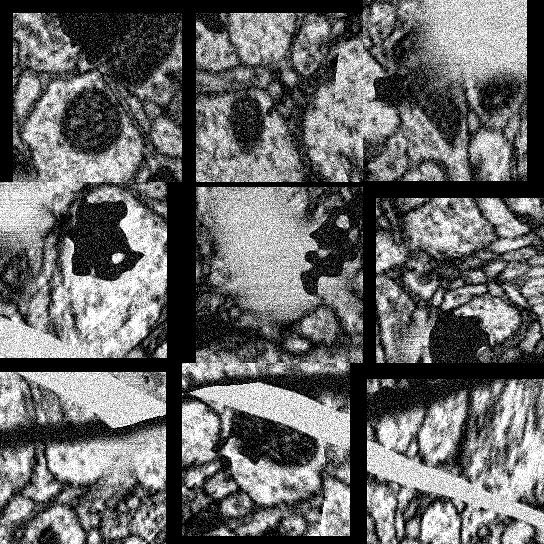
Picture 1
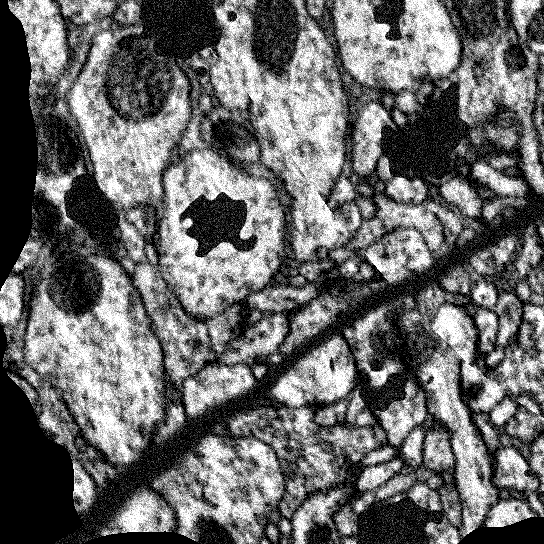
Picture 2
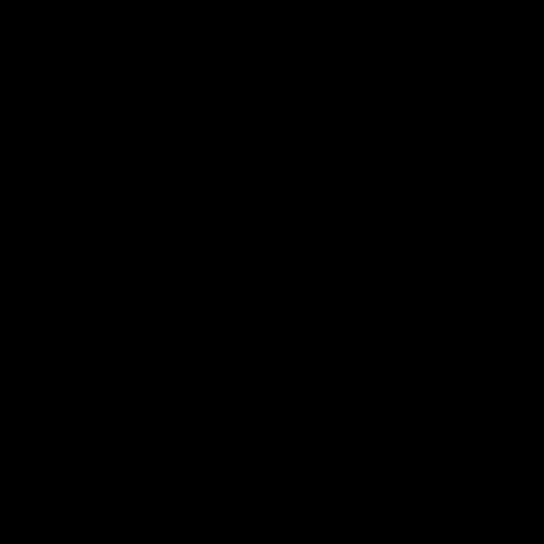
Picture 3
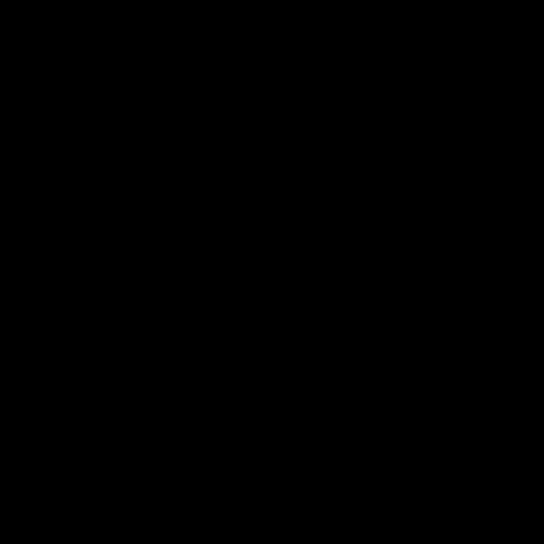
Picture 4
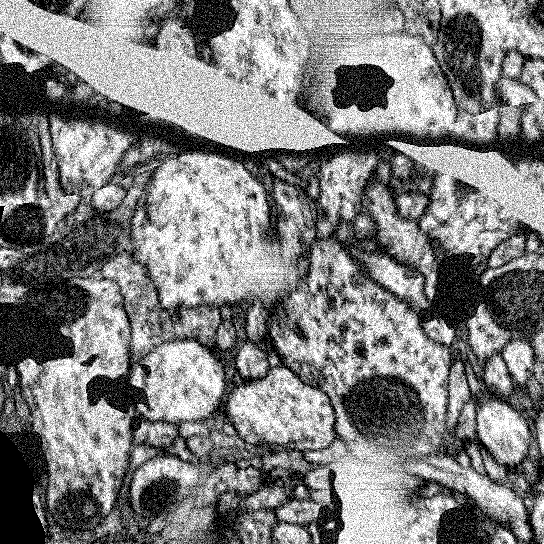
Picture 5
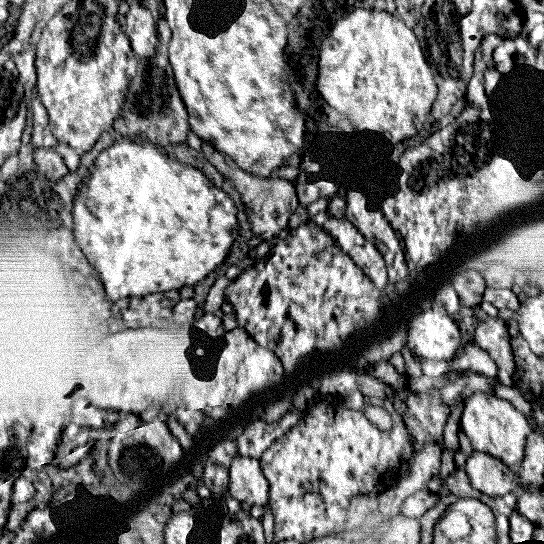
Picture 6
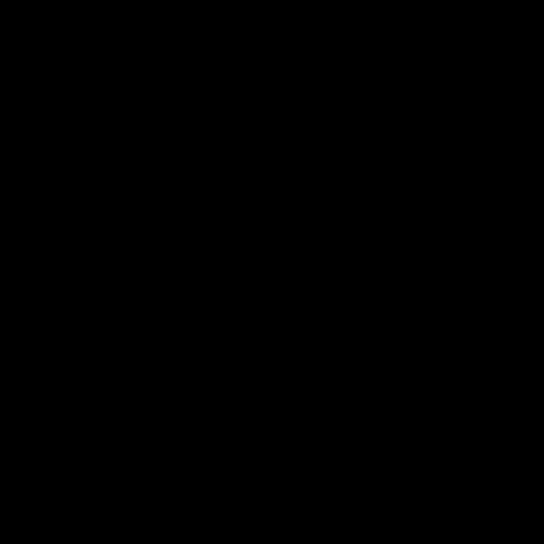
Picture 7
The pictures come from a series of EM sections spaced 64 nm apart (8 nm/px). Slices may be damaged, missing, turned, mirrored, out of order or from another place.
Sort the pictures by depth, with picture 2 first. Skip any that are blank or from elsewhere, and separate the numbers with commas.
2, 1, 6, 5

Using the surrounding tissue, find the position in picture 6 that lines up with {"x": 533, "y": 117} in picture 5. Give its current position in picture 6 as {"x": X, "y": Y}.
{"x": 465, "y": 97}

